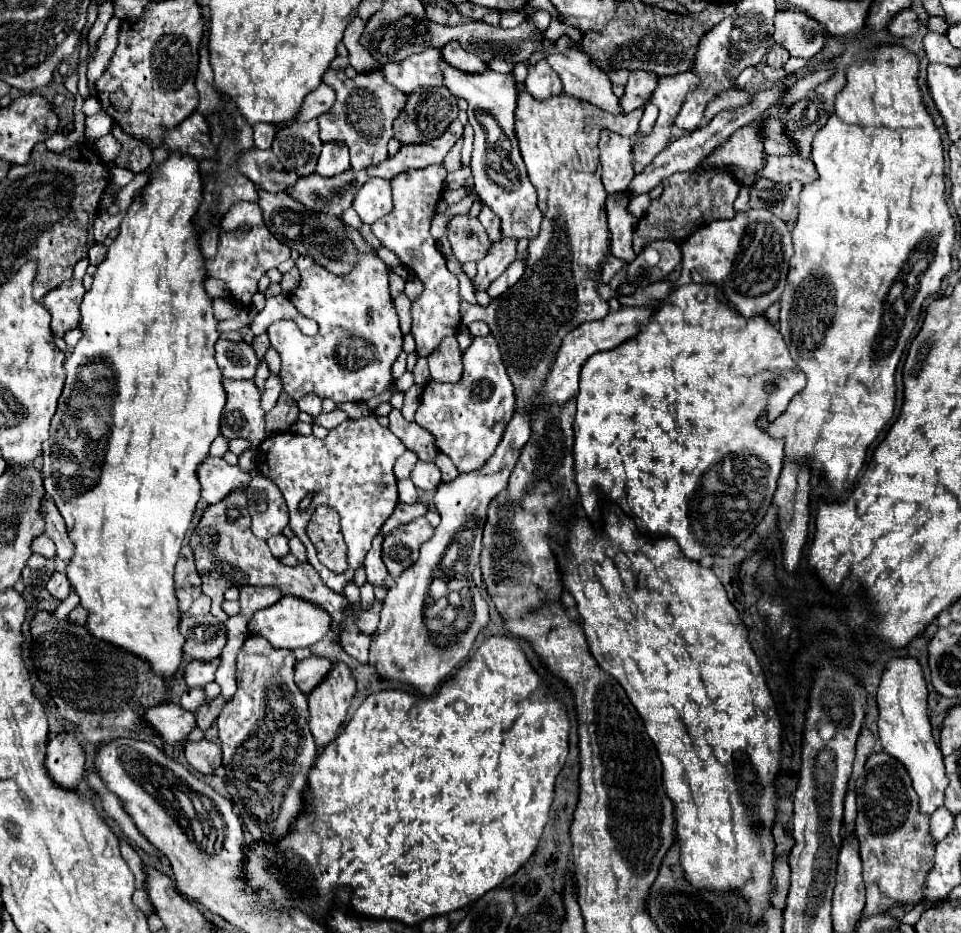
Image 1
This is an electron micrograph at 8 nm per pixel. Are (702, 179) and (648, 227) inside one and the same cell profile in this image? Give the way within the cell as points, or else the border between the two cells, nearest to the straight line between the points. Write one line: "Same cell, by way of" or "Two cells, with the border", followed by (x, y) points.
Same cell, by way of (698, 188), (684, 214), (673, 226)

